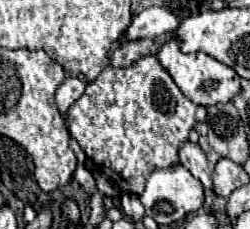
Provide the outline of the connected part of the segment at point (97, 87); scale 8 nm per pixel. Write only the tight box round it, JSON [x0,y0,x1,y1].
[68,55,196,195]

